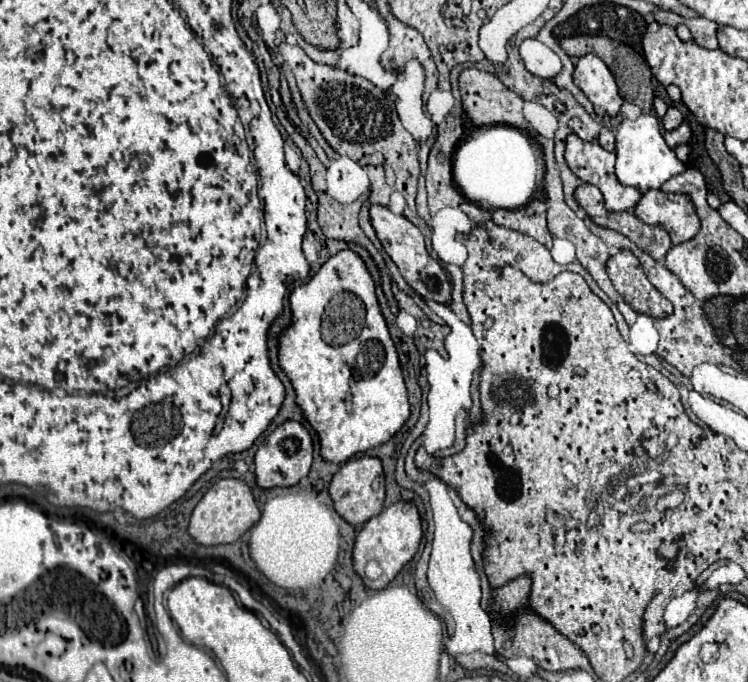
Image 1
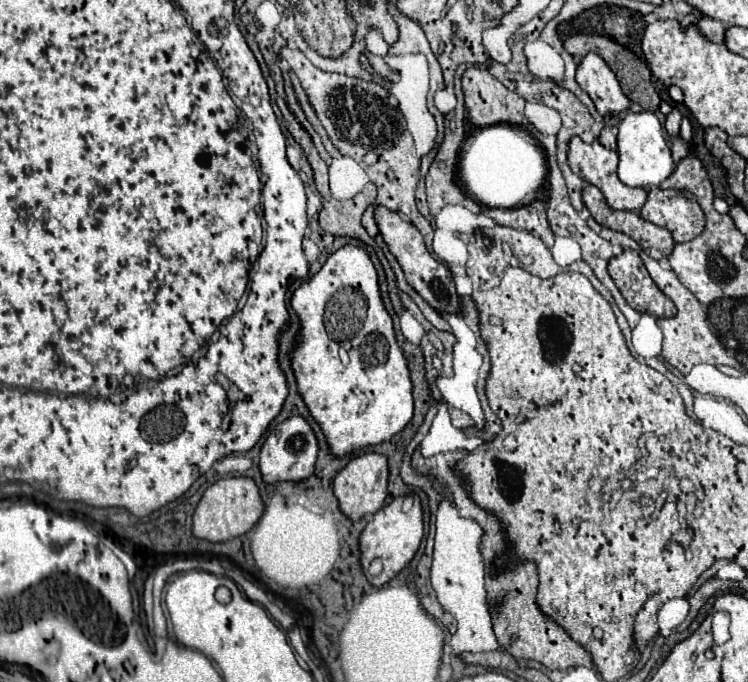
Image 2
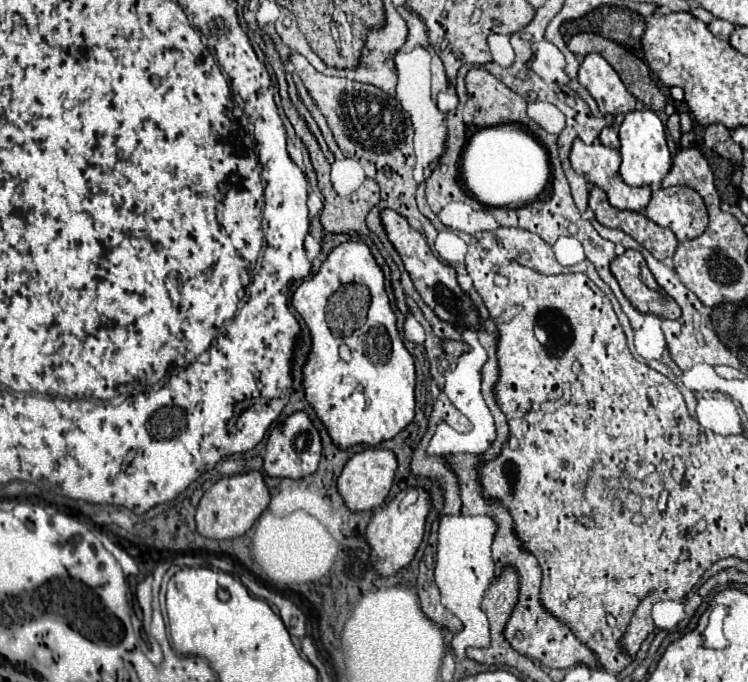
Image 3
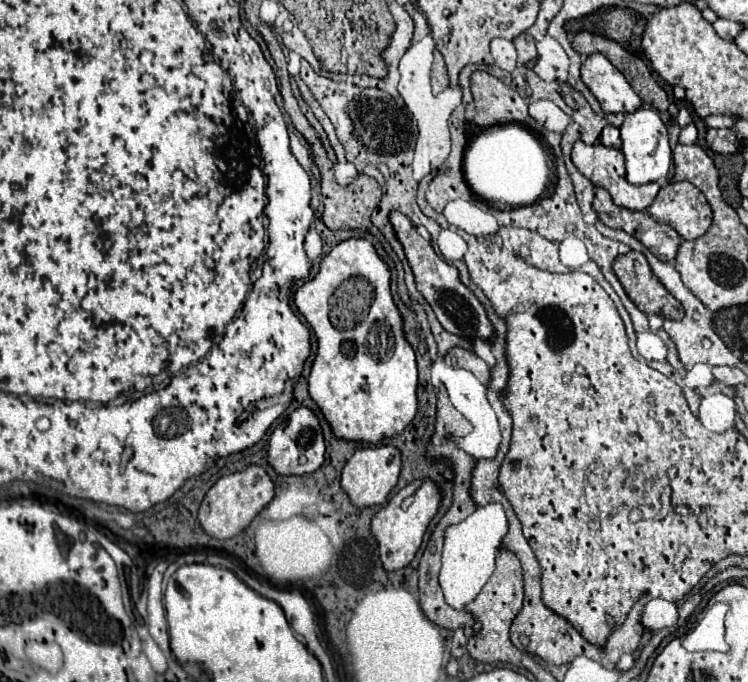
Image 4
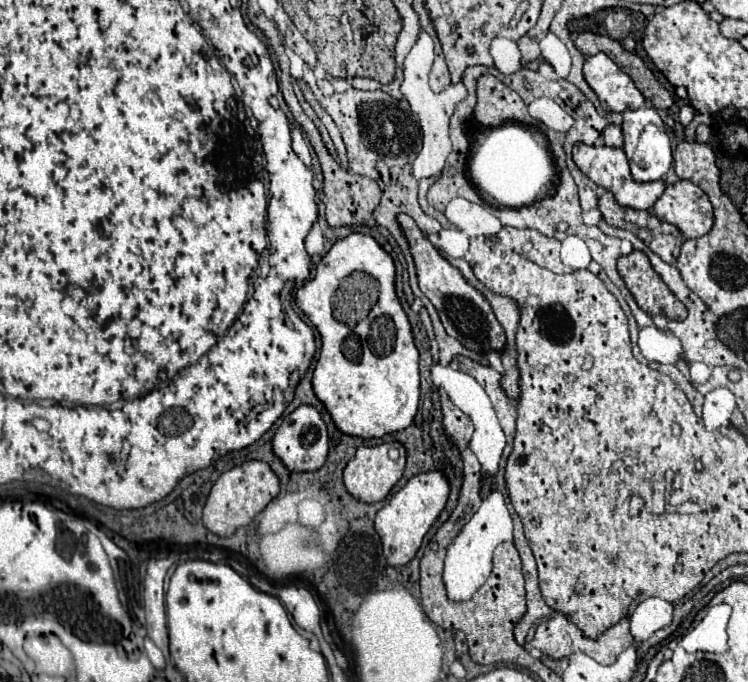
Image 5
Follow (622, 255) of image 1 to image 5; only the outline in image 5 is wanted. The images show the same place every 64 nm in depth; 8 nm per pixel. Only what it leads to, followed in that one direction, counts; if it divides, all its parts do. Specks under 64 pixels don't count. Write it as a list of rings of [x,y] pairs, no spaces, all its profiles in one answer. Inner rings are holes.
[[[634,250],[628,256],[620,256],[618,272],[644,312],[652,316],[662,314],[670,320],[684,320],[684,316],[688,316],[684,304],[676,300],[672,292],[668,292],[668,286],[654,272],[644,252]]]

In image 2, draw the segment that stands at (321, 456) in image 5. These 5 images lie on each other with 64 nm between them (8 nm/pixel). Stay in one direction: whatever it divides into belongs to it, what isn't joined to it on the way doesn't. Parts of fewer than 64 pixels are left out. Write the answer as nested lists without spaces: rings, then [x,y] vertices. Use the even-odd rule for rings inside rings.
[[[290,416],[268,434],[262,446],[262,452],[260,452],[262,478],[264,482],[270,482],[270,484],[282,482],[282,480],[288,480],[288,482],[304,480],[314,472],[316,456],[318,456],[318,440],[314,436],[314,430],[302,416]]]

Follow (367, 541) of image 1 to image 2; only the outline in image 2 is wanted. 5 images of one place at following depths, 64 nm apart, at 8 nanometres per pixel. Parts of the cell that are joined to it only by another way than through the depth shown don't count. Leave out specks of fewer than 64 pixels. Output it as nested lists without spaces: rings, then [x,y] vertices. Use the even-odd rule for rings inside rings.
[[[402,496],[394,498],[388,506],[384,506],[382,510],[378,510],[366,524],[366,528],[360,534],[360,552],[362,552],[362,566],[368,572],[370,562],[374,558],[380,558],[384,564],[384,570],[378,576],[370,576],[368,580],[374,586],[382,586],[386,584],[390,578],[394,578],[418,552],[422,536],[424,536],[424,522],[422,522],[422,502],[418,496],[414,496],[414,506],[408,512],[400,510],[402,506]]]

